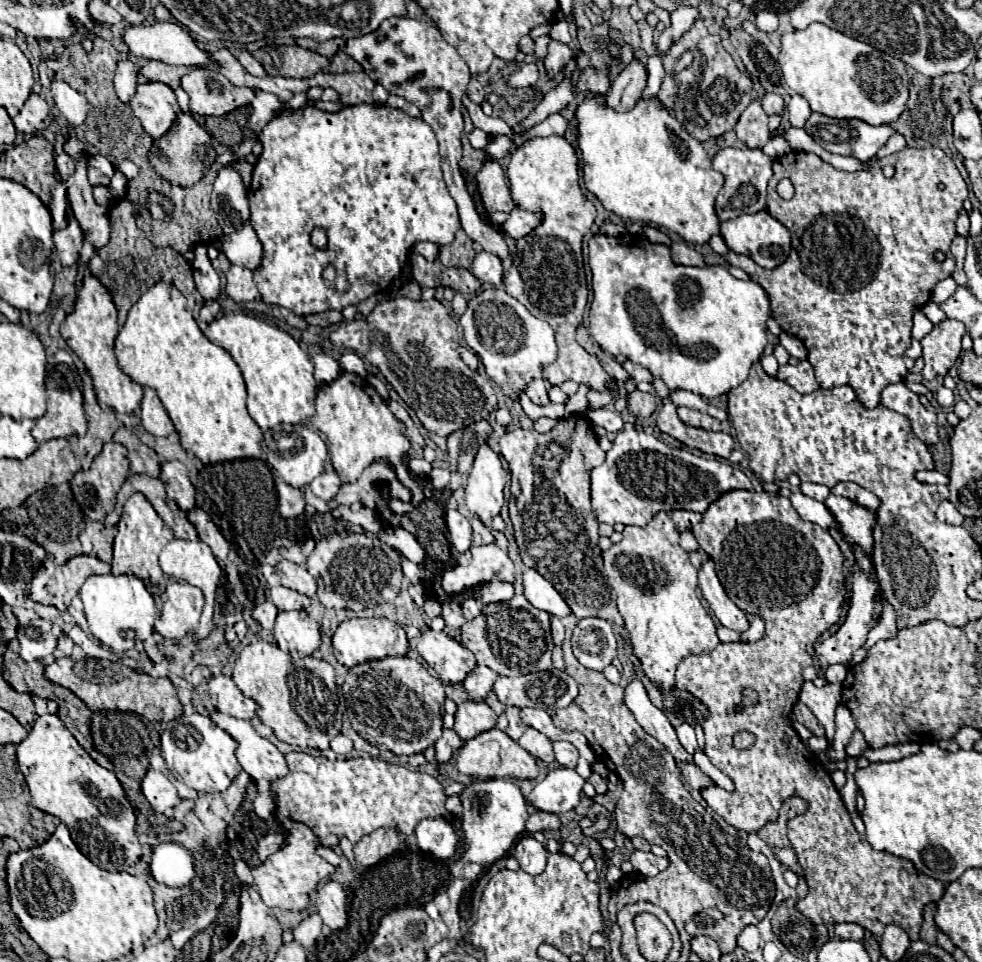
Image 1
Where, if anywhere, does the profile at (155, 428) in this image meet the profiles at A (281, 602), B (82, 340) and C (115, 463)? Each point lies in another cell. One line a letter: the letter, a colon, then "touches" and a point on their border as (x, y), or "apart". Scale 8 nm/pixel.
A: apart
B: touches (141, 400)
C: apart

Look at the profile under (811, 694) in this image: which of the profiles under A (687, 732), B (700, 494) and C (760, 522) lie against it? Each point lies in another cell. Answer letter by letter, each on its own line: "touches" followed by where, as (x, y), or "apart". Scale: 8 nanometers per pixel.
A: apart
B: apart
C: touches (800, 690)

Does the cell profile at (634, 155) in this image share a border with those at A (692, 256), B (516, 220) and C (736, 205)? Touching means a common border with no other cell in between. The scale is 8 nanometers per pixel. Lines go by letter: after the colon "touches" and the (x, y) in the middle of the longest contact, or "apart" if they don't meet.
A: touches (685, 241)
B: apart
C: touches (719, 191)

